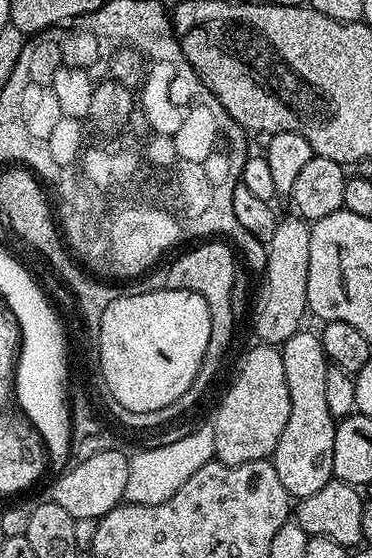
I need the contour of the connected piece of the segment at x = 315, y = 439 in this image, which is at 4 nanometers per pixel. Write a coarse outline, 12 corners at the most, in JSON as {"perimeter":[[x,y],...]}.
{"perimeter":[[323,341],[281,346],[289,422],[273,463],[293,498],[333,478]]}

